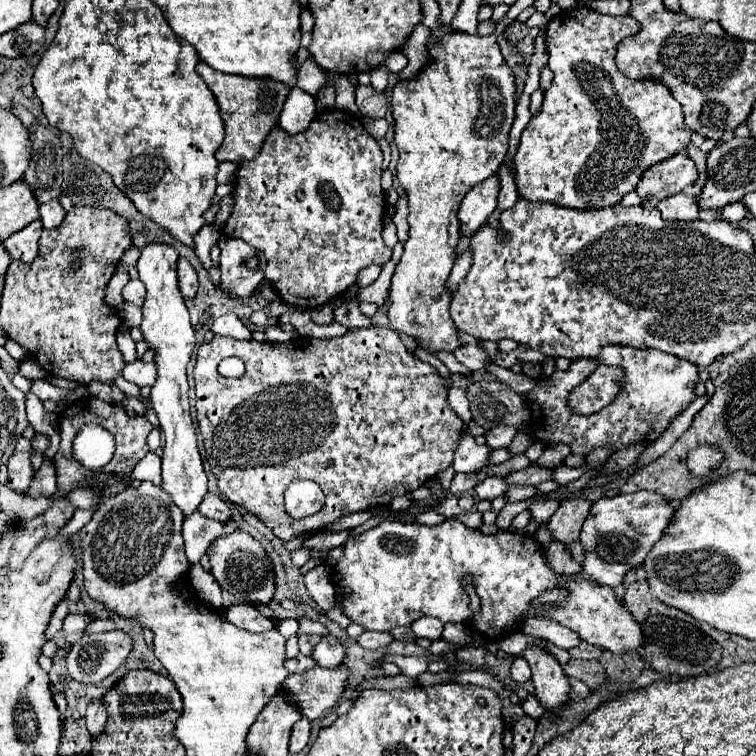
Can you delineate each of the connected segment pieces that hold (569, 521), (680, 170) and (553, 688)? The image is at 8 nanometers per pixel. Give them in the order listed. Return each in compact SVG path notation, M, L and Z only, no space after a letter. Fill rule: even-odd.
M563 500L553 514L553 518L547 524L547 530L553 538L553 542L561 542L565 550L569 550L569 544L579 540L583 520L589 512L591 500Z
M677 154L669 160L657 162L643 172L635 192L647 202L661 202L697 180L697 168L685 154Z
M535 638L521 656L525 656L531 666L531 680L535 684L535 694L541 704L547 710L557 710L561 704L565 704L569 694L569 682L555 656L549 654L547 642L543 638Z

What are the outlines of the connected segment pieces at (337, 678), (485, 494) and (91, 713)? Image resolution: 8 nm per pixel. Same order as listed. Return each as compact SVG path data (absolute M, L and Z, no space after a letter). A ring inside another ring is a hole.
M339 666L333 670L311 668L303 674L289 674L279 686L279 694L293 702L301 716L315 720L325 716L341 698L349 670Z
M492 476L479 482L474 490L480 499L492 501L496 497L504 494L508 490L508 486L502 477Z
M95 700L89 704L87 708L87 714L85 714L85 720L87 720L87 730L93 738L101 736L101 732L105 730L105 724L107 724L107 712L101 704L101 700Z

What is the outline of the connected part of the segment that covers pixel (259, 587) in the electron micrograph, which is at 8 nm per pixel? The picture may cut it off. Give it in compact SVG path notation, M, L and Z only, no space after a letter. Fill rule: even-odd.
M233 532L229 536L221 536L213 540L213 544L207 550L209 562L211 562L211 574L217 578L221 588L229 590L239 602L269 602L273 596L273 584L275 584L275 572L273 564L267 558L261 544L249 536L247 532Z

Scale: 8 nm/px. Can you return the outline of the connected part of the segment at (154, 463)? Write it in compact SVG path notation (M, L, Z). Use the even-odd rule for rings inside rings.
M147 452L143 460L137 462L137 466L133 468L133 478L137 480L149 480L153 484L161 484L161 458L153 452Z

